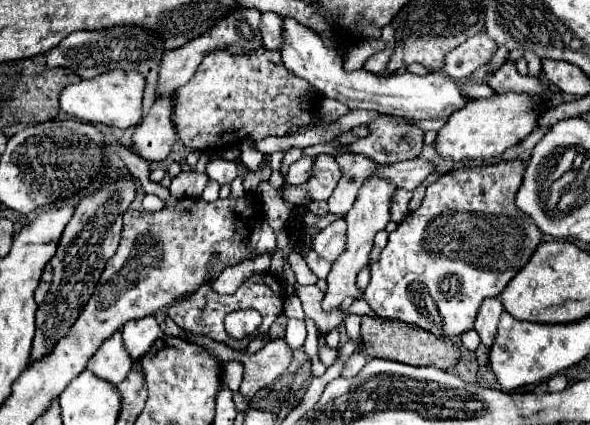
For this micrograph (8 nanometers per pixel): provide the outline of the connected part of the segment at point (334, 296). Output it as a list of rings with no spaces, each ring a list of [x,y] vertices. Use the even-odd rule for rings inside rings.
[[[369,177],[365,185],[361,187],[361,193],[357,193],[357,201],[353,209],[347,213],[347,249],[341,253],[341,257],[333,263],[333,269],[327,277],[327,293],[323,299],[323,309],[331,311],[333,307],[339,307],[341,301],[349,295],[359,293],[357,287],[357,273],[363,269],[363,265],[369,263],[369,251],[373,245],[373,237],[385,229],[385,225],[391,221],[391,199],[395,195],[397,187],[391,181],[385,181],[381,177]]]

